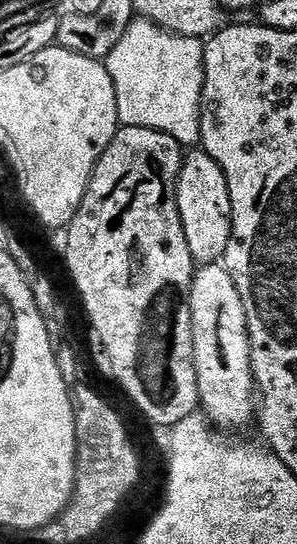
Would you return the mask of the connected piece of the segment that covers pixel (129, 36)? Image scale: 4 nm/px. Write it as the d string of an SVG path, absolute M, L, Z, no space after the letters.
M141 18L132 24L106 61L123 127L138 126L170 134L181 146L200 144L200 103L204 89L204 44Z

